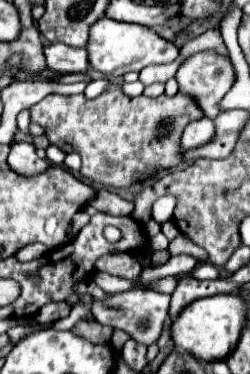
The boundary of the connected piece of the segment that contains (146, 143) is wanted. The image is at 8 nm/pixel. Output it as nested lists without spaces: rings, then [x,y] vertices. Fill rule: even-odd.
[[[111,83],[99,97],[95,99],[87,99],[85,95],[47,95],[43,101],[39,101],[37,105],[33,105],[31,109],[31,121],[39,123],[45,129],[45,137],[49,139],[49,143],[57,145],[59,149],[65,151],[75,151],[81,153],[81,175],[107,185],[107,187],[129,187],[131,183],[135,183],[137,179],[149,177],[149,171],[153,169],[171,169],[175,165],[181,163],[181,133],[185,129],[185,125],[189,121],[201,119],[201,109],[197,107],[197,103],[181,93],[177,93],[175,97],[127,97],[121,91],[121,85]]]

